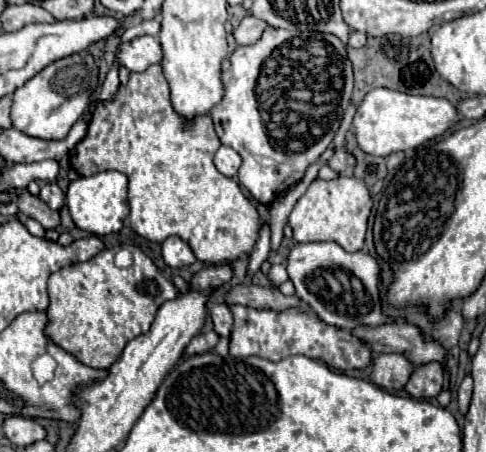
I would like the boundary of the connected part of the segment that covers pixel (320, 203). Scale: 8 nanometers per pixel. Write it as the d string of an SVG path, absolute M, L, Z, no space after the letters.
M339 175L331 181L315 179L289 215L293 239L297 243L335 241L347 251L359 251L365 241L371 207L373 207L373 201L371 201L369 189L361 179L347 177L347 175Z

